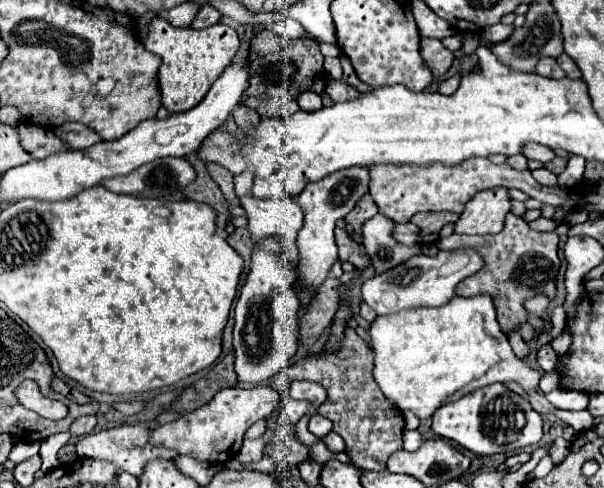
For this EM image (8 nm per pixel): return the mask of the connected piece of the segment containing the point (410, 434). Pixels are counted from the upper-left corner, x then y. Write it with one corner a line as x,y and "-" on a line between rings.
404,430
404,450
414,452
422,444
422,436
416,430

